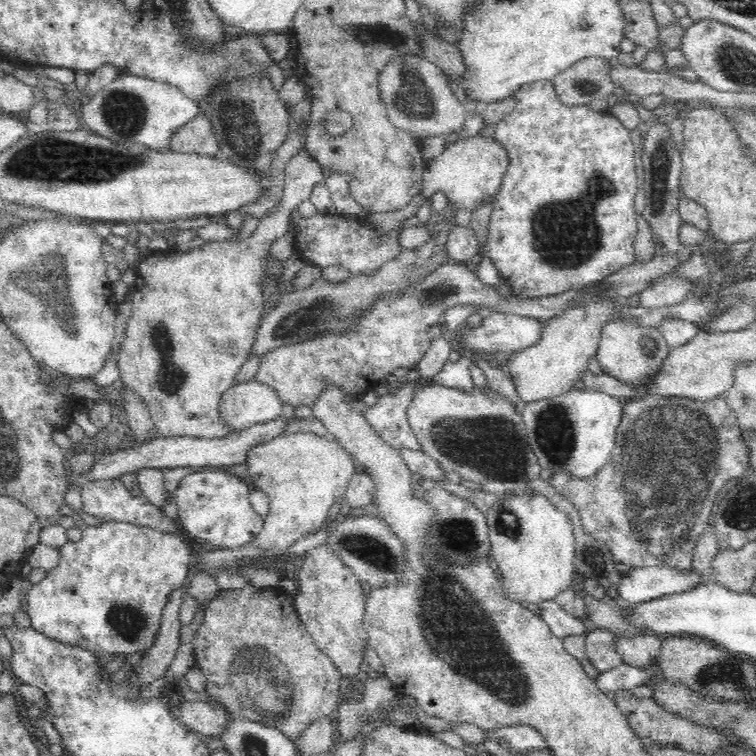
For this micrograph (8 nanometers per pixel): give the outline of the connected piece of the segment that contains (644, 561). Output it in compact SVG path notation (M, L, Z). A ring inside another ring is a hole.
M647 395L644 398L636 398L633 402L625 401L623 407L622 422L616 434L614 450L610 454L610 460L606 462L606 466L603 466L600 472L597 472L594 476L590 476L590 479L576 479L563 472L552 475L549 479L550 485L554 487L554 491L576 506L578 512L582 515L586 534L608 546L617 563L621 562L631 567L669 566L686 574L686 572L693 570L692 554L694 554L694 546L696 546L700 534L704 534L706 530L712 527L711 517L716 500L722 497L724 490L732 483L751 471L749 468L749 448L741 439L744 429L738 425L738 419L736 419L734 411L729 408L729 404L724 397L700 402L678 396Z

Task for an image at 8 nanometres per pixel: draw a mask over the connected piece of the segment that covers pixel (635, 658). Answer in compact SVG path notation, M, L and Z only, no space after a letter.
M645 633L630 638L618 637L615 635L616 649L622 655L624 663L636 668L646 670L650 666L656 666L658 652L662 648L663 641L666 639L653 633Z

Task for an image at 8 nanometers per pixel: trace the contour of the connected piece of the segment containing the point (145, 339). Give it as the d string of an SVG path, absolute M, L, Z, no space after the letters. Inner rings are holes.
M302 151L285 166L285 184L279 204L269 216L260 218L253 235L243 241L206 241L189 252L175 254L149 253L136 268L135 284L131 287L132 310L122 340L117 364L124 388L136 393L144 404L160 437L222 438L230 435L222 423L219 407L222 396L247 362L254 345L261 319L268 309L262 297L266 254L272 242L282 238L289 229L288 221L294 208L311 198L313 186L324 182L320 164L307 151Z

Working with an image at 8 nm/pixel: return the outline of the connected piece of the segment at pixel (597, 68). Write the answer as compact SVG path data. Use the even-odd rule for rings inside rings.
M590 56L555 76L551 81L559 99L568 106L603 105L616 85L609 75L609 59Z

